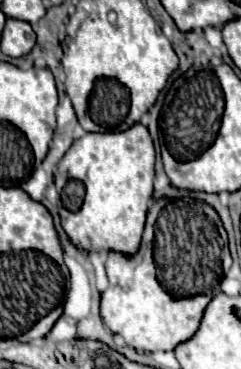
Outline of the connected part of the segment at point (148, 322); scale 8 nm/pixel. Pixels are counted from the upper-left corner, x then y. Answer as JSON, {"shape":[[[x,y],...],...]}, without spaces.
{"shape":[[[154,203],[149,210],[145,222],[142,235],[142,243],[140,249],[134,255],[126,255],[126,253],[118,253],[118,251],[110,251],[108,259],[106,259],[106,275],[108,275],[108,287],[102,293],[102,303],[100,303],[100,315],[106,323],[106,327],[112,333],[118,333],[126,339],[126,343],[138,351],[172,351],[178,343],[188,341],[200,325],[202,313],[206,309],[206,305],[212,299],[212,293],[198,293],[194,297],[172,297],[172,293],[168,293],[158,277],[156,277],[156,263],[154,263],[154,223],[156,223],[156,213],[158,213],[158,205]]]}

